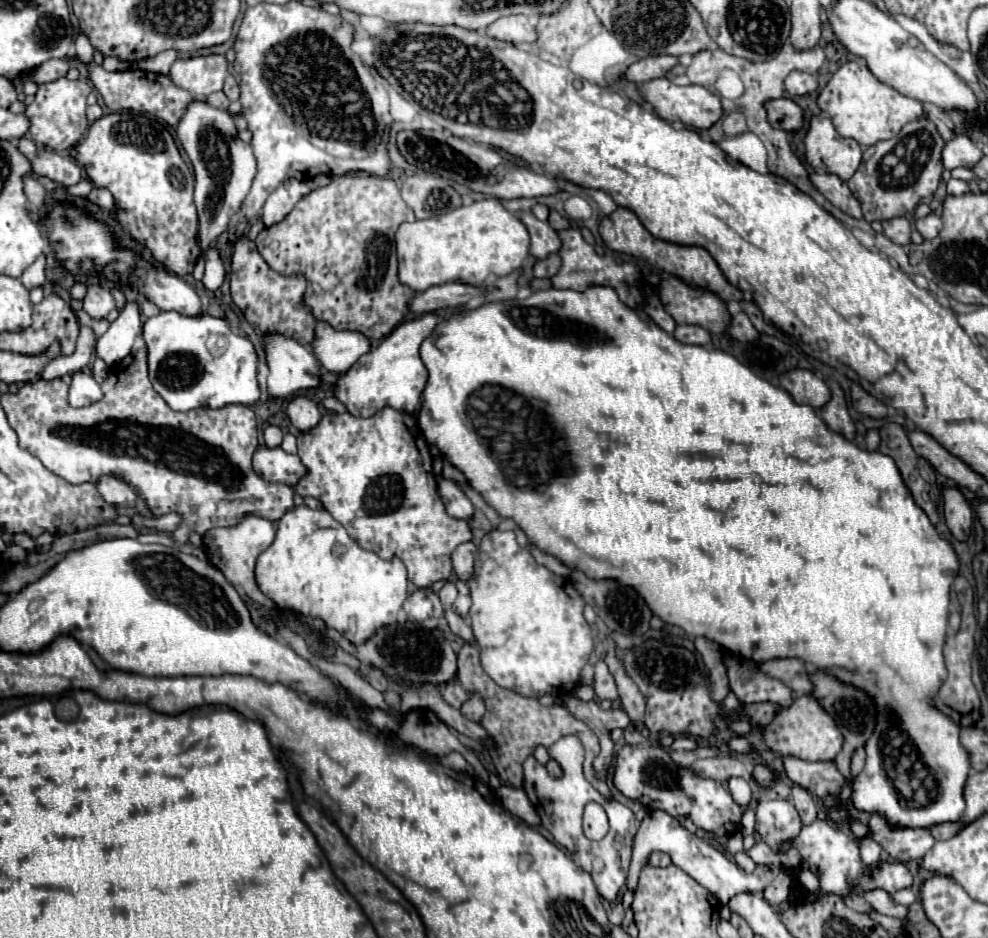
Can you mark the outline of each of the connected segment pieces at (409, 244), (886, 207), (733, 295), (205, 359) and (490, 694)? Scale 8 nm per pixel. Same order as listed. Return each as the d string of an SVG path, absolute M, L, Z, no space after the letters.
M494 198L478 200L436 218L404 222L396 232L398 278L414 292L446 282L478 288L490 274L506 276L518 270L528 256L528 246L528 230L514 214Z
M924 118L920 122L910 122L900 130L896 138L880 140L864 150L862 168L846 182L854 198L862 206L866 222L888 220L894 216L906 216L914 212L922 198L928 198L936 192L942 178L942 152L944 140L940 138L936 126Z
M616 208L616 212L606 216L600 222L600 236L602 236L604 244L610 246L612 250L624 252L624 254L630 254L630 256L636 256L636 258L642 258L642 260L646 260L646 262L650 262L650 264L654 264L654 266L658 266L658 268L678 276L680 280L684 280L686 284L690 284L694 288L704 288L704 290L714 292L724 302L732 302L732 300L742 300L744 298L744 294L738 292L738 288L734 288L724 278L724 274L720 272L718 264L714 262L714 258L704 248L698 248L698 246L678 246L678 244L670 244L670 242L654 238L642 226L638 216L632 210L628 210L628 208Z
M160 312L146 320L144 340L148 346L150 382L172 410L214 410L226 404L250 406L258 402L258 356L254 344L248 338L234 334L224 318L214 318L208 312L198 316Z
M464 644L460 654L458 654L458 672L456 676L446 684L444 688L444 700L454 706L460 708L460 696L462 690L474 690L484 698L486 704L486 714L480 720L480 726L488 732L488 736L496 742L496 748L490 748L490 758L498 770L498 776L512 784L514 788L522 786L522 762L526 756L534 754L536 746L552 746L560 736L568 736L574 734L582 740L584 748L586 748L586 762L584 762L584 774L588 782L600 782L594 776L592 770L592 758L590 754L598 754L600 752L600 742L598 736L578 718L574 718L572 714L568 714L568 710L564 710L564 706L542 706L538 702L538 698L524 698L516 692L504 690L500 686L496 686L496 682L492 682L488 678L488 674L484 674L482 666L480 666L480 656L478 656L478 648L474 648L472 644Z

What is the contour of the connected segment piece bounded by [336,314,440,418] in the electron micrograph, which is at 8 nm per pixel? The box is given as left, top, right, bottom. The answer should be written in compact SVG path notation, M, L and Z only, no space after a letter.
M422 314L414 320L402 322L388 338L364 354L346 374L338 376L336 398L348 408L352 416L368 418L384 406L392 406L408 414L416 410L428 382L428 370L420 358L420 346L432 334L438 322L440 320L436 314Z

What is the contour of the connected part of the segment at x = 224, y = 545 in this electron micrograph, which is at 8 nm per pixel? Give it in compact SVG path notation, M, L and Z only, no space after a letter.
M246 514L242 518L242 522L238 522L236 526L212 528L202 536L204 544L208 544L210 560L224 572L228 582L234 586L242 586L242 590L246 592L248 598L252 598L254 602L260 602L266 608L274 608L274 602L268 600L258 590L256 580L254 580L254 564L256 564L256 558L260 556L260 552L264 552L274 542L274 534L276 534L276 522L262 518L262 516L256 516L256 514Z

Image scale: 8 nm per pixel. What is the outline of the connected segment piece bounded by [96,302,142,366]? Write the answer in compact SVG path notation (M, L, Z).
M128 302L128 306L120 312L120 316L110 324L106 334L102 334L96 342L96 356L102 358L108 366L126 358L132 350L136 336L142 332L138 304Z

